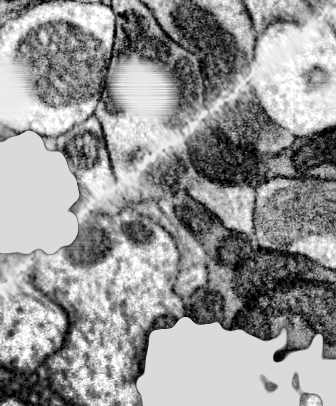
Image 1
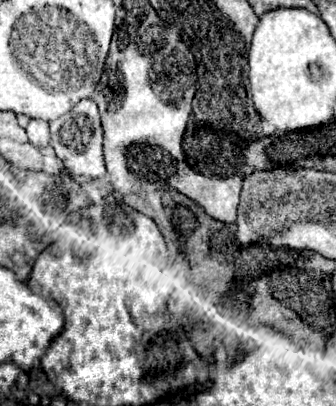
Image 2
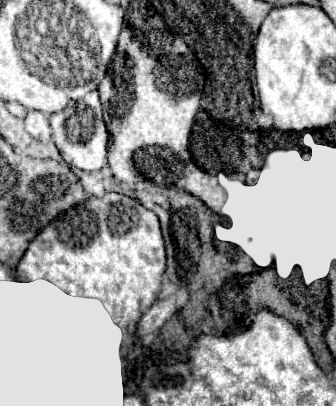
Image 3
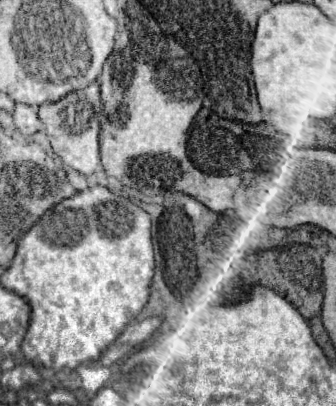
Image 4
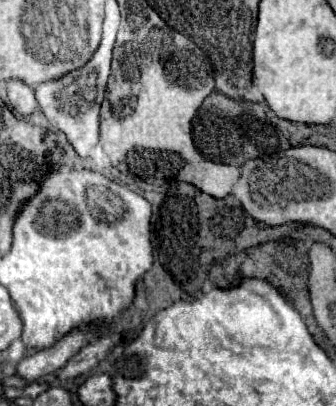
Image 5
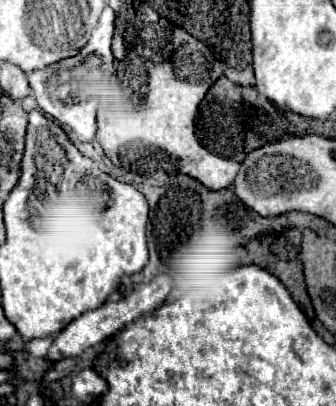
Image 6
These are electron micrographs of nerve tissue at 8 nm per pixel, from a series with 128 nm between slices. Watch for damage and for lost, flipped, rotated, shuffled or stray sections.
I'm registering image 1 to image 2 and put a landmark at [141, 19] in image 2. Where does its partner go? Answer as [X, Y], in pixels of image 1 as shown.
[143, 26]

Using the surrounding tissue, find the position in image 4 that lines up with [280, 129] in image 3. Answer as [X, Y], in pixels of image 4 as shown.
[279, 136]

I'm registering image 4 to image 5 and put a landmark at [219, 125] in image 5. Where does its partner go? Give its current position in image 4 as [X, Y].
[216, 131]

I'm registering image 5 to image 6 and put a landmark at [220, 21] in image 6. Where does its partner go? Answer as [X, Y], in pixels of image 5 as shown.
[220, 21]

